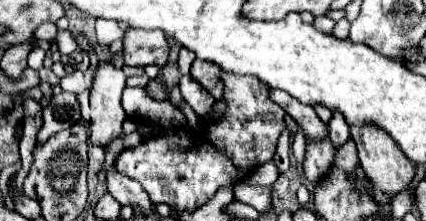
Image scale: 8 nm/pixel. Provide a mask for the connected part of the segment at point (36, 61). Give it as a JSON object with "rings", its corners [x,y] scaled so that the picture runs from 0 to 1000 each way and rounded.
{"rings":[[[82,217],[73,244],[68,244],[68,299],[77,308],[77,317],[87,317],[96,344],[101,344],[101,362],[120,362],[120,317],[110,317],[106,326],[106,299],[101,299],[101,271],[106,271],[106,253],[110,253],[110,235],[101,226],[101,217]]]}

